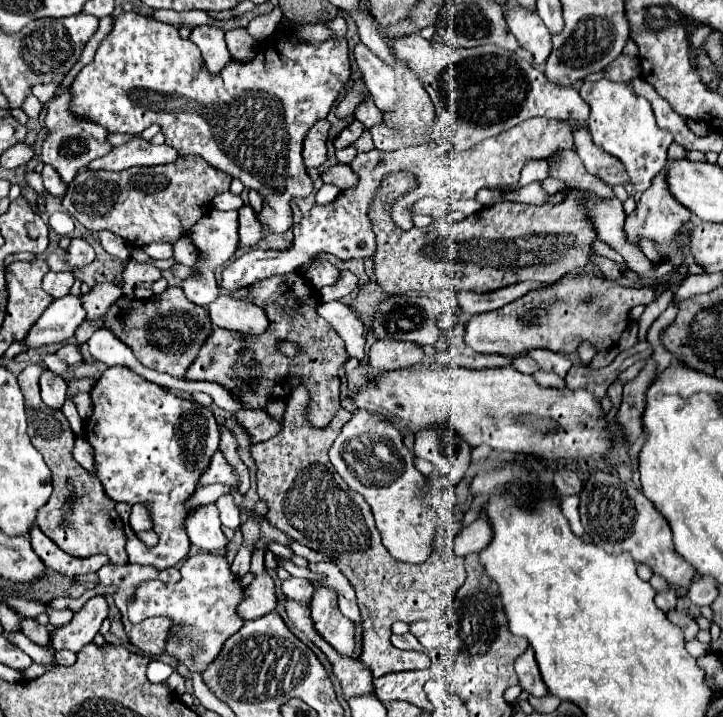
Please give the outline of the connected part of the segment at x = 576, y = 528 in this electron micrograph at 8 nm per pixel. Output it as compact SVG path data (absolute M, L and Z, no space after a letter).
M570 496L570 498L562 498L560 502L560 508L564 512L564 516L570 520L570 526L572 526L572 532L582 536L584 538L584 528L580 524L580 516L578 516L578 496Z

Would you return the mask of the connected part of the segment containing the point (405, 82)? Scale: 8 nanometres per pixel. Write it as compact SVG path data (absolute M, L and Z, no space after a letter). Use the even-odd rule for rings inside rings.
M394 56L394 70L402 72L402 88L400 88L398 104L394 104L394 110L384 112L382 124L376 124L374 128L370 128L374 146L382 152L392 152L392 150L424 144L432 132L432 124L434 124L434 116L436 116L434 104L428 96L426 88L422 86L422 80L418 78L418 74L414 74L410 68L406 68L406 64L402 64L402 60L398 60L396 56Z

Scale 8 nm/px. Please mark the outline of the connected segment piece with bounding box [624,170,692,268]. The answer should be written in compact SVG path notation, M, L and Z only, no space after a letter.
M664 170L654 176L652 180L652 186L640 196L636 208L632 214L626 216L626 222L624 222L624 228L626 228L626 238L630 240L630 244L634 244L636 248L640 248L640 242L642 240L650 240L654 242L654 246L660 248L660 258L662 262L668 262L670 266L678 268L684 264L684 254L682 254L682 244L686 240L686 224L690 222L690 210L684 208L680 202L676 202L668 188L666 188L666 182L664 182Z

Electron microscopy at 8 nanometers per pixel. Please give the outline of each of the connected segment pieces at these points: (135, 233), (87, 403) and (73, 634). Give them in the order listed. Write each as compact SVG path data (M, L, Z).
M182 156L174 164L128 168L122 172L80 172L70 184L62 206L88 230L110 230L132 246L174 242L184 236L210 208L212 198L230 188L232 178L202 160Z
M78 394L78 396L74 396L74 404L78 408L78 414L86 420L90 416L90 412L92 412L92 400L90 400L90 396L88 394Z
M94 596L90 598L80 612L74 614L74 618L64 624L54 628L52 632L52 648L58 650L72 650L78 652L84 644L92 642L94 636L98 634L102 622L108 616L108 604L104 596Z

